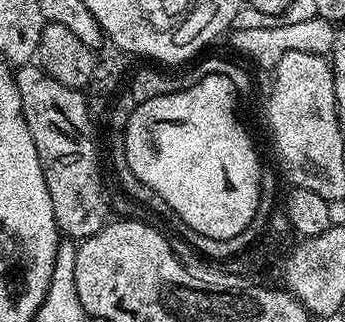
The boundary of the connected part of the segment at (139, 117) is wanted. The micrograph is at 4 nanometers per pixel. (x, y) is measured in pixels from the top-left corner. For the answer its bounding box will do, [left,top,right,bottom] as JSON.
[121,73,263,241]

